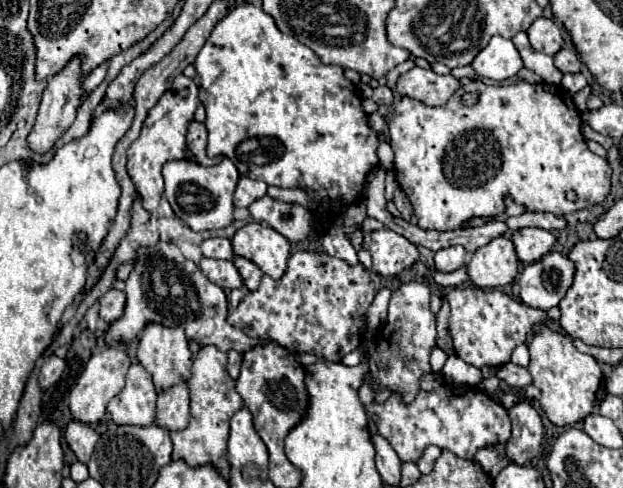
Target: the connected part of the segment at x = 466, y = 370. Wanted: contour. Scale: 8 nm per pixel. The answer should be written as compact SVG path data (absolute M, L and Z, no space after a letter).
M450 355L444 369L442 369L442 377L446 379L446 383L450 385L466 385L466 387L474 387L482 381L482 373L478 367L472 367L468 363L464 363L460 357Z

